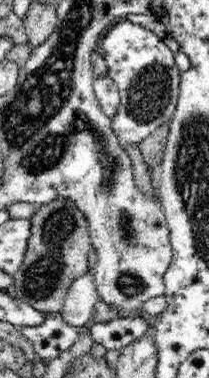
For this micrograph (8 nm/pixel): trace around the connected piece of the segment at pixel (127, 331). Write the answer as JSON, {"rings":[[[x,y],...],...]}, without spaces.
{"rings":[[[117,318],[105,323],[96,323],[91,327],[93,343],[103,345],[106,351],[120,351],[137,339],[141,339],[147,331],[153,331],[145,318]]]}

